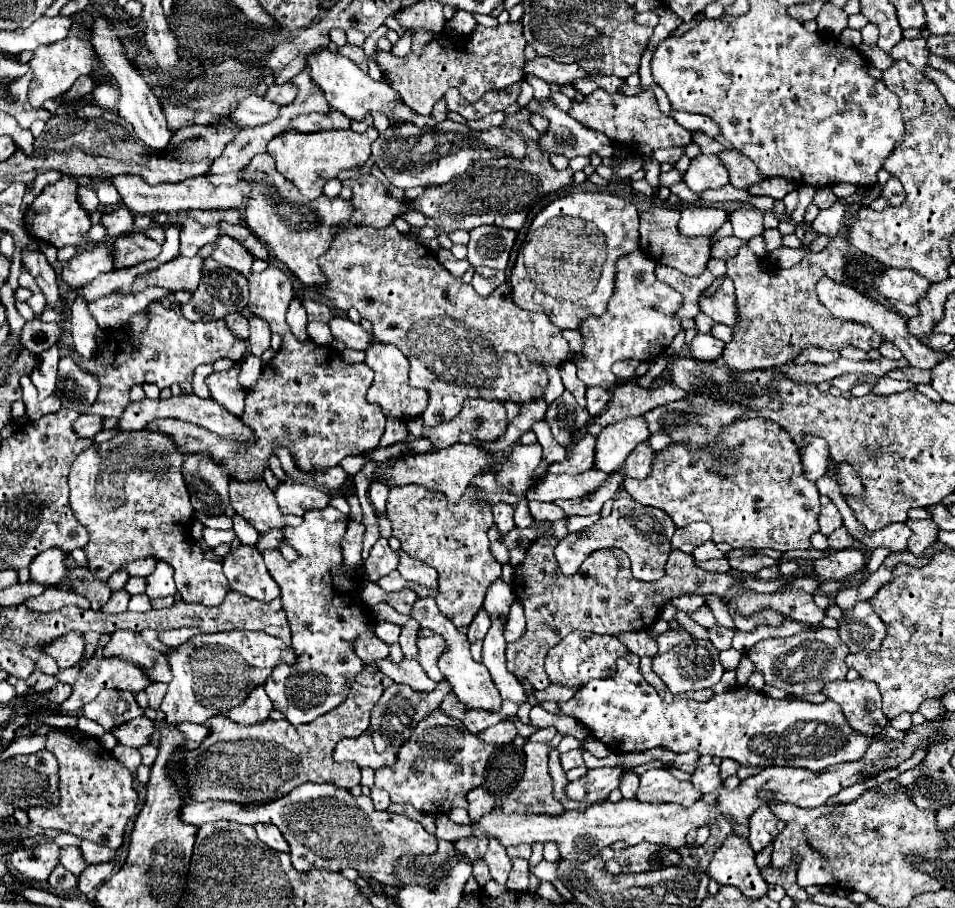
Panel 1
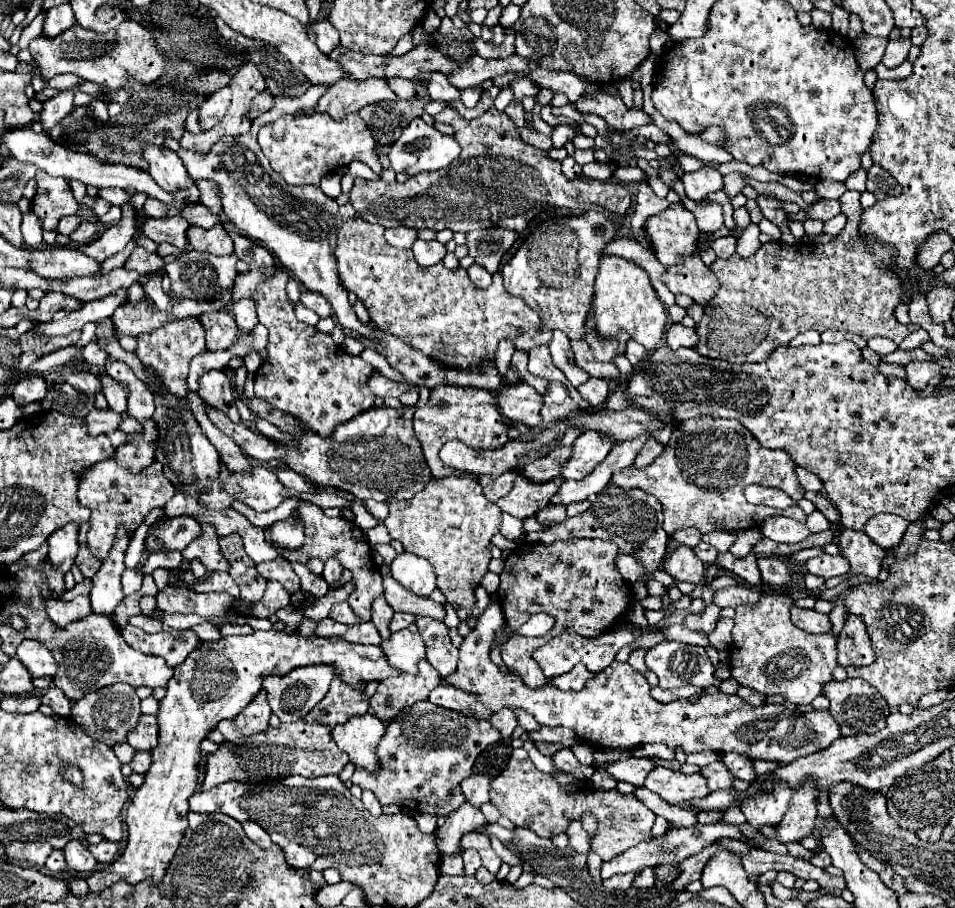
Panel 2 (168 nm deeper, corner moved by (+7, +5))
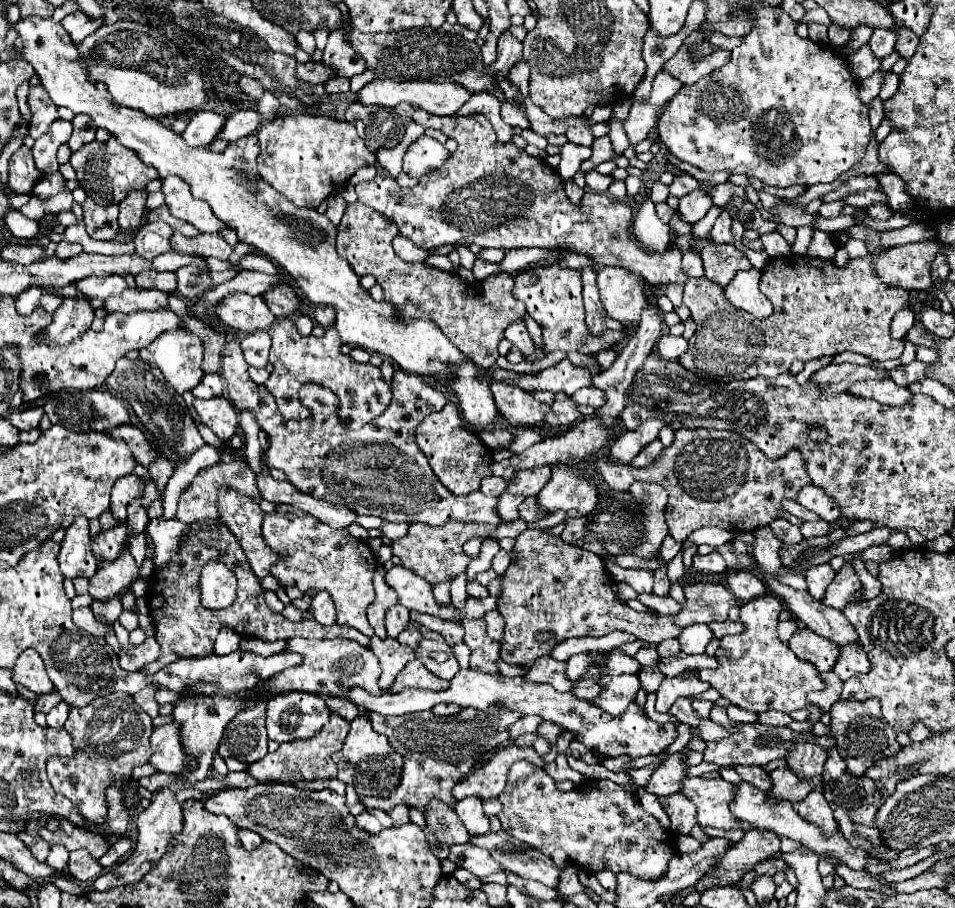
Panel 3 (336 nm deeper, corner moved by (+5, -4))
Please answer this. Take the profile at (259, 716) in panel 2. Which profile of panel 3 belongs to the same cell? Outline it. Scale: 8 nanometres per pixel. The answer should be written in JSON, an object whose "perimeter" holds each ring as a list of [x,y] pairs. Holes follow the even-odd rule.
{"perimeter":[[[257,702],[249,710],[237,714],[225,728],[219,744],[221,758],[233,756],[245,764],[257,762],[267,754],[267,728],[265,728],[265,702]]]}

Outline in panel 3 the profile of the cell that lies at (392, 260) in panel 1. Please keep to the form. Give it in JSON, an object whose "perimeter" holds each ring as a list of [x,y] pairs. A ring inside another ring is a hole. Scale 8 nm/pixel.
{"perimeter":[[[353,202],[347,206],[337,234],[337,252],[349,262],[357,276],[375,276],[377,284],[385,292],[385,300],[391,302],[399,316],[405,318],[431,318],[441,332],[477,366],[493,366],[499,358],[497,346],[503,340],[507,326],[523,322],[525,304],[513,298],[513,278],[505,274],[493,274],[485,278],[485,290],[481,294],[467,282],[461,282],[455,272],[443,272],[425,264],[407,264],[391,248],[391,240],[397,236],[397,226],[389,224],[377,210]]]}

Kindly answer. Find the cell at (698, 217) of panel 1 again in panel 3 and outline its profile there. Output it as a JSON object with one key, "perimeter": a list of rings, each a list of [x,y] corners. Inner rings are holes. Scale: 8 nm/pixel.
{"perimeter":[[[723,212],[723,214],[717,218],[713,230],[709,232],[709,240],[711,240],[713,244],[729,244],[729,242],[733,240],[733,238],[731,238],[731,218],[729,218],[727,212]]]}

